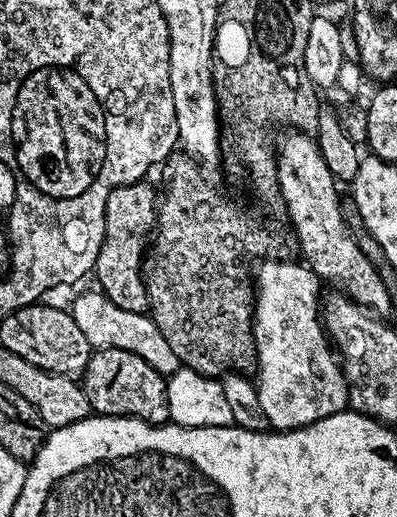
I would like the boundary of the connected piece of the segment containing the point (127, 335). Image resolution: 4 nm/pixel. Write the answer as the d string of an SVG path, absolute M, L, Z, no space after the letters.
M99 290L82 293L70 305L70 311L74 322L78 322L78 330L86 334L86 342L90 342L93 349L117 348L129 351L148 362L154 370L165 377L174 375L182 367L178 354L174 354L170 342L162 338L162 330L158 330L151 315L122 310L122 306L114 306L114 302L110 302L110 298L106 298Z

